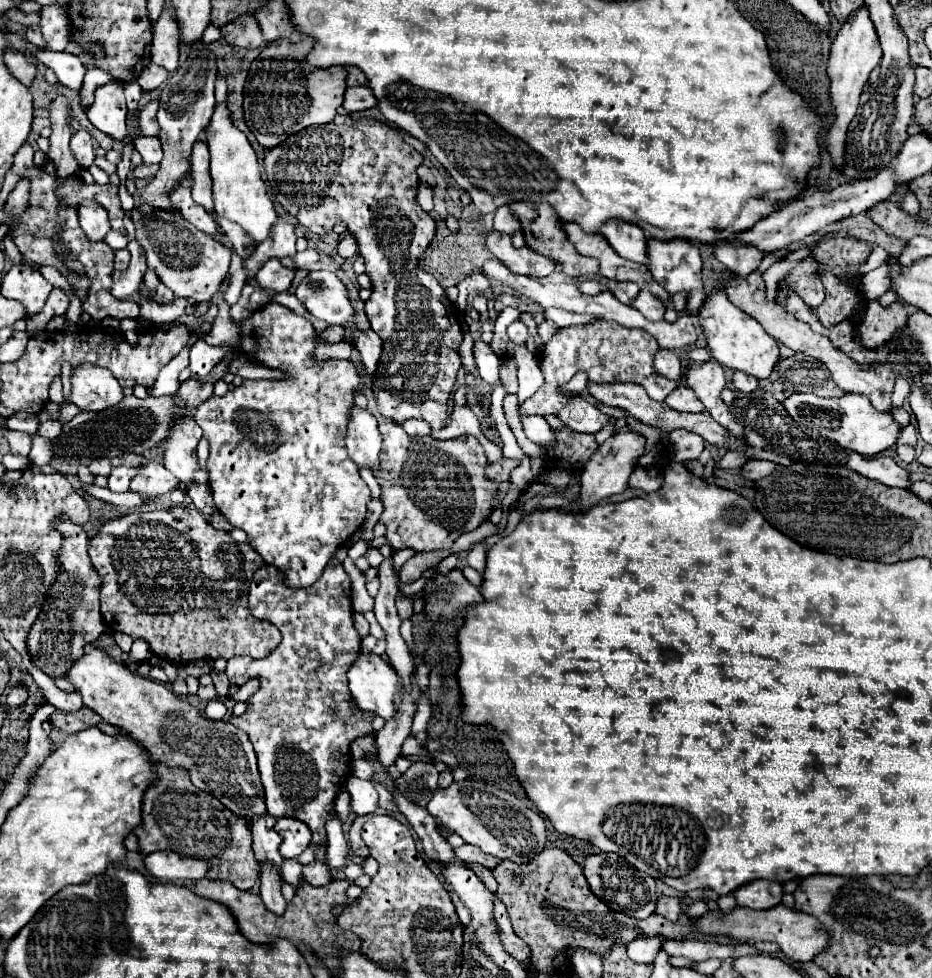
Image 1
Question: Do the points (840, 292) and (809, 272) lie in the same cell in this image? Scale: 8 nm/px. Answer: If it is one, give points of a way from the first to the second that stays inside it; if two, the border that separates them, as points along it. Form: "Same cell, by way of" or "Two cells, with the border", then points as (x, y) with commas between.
Two cells, with the border (810, 309), (812, 307), (822, 305), (823, 300), (825, 299), (825, 287), (823, 286), (823, 283), (820, 279), (822, 270)

